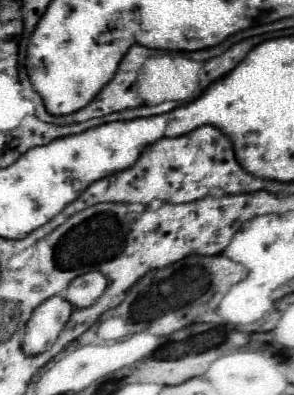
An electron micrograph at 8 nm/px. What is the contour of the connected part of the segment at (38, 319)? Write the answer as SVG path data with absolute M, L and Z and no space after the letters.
M60 295L50 297L42 305L38 305L26 325L26 339L22 345L24 353L42 353L48 343L56 341L72 311L74 305Z

